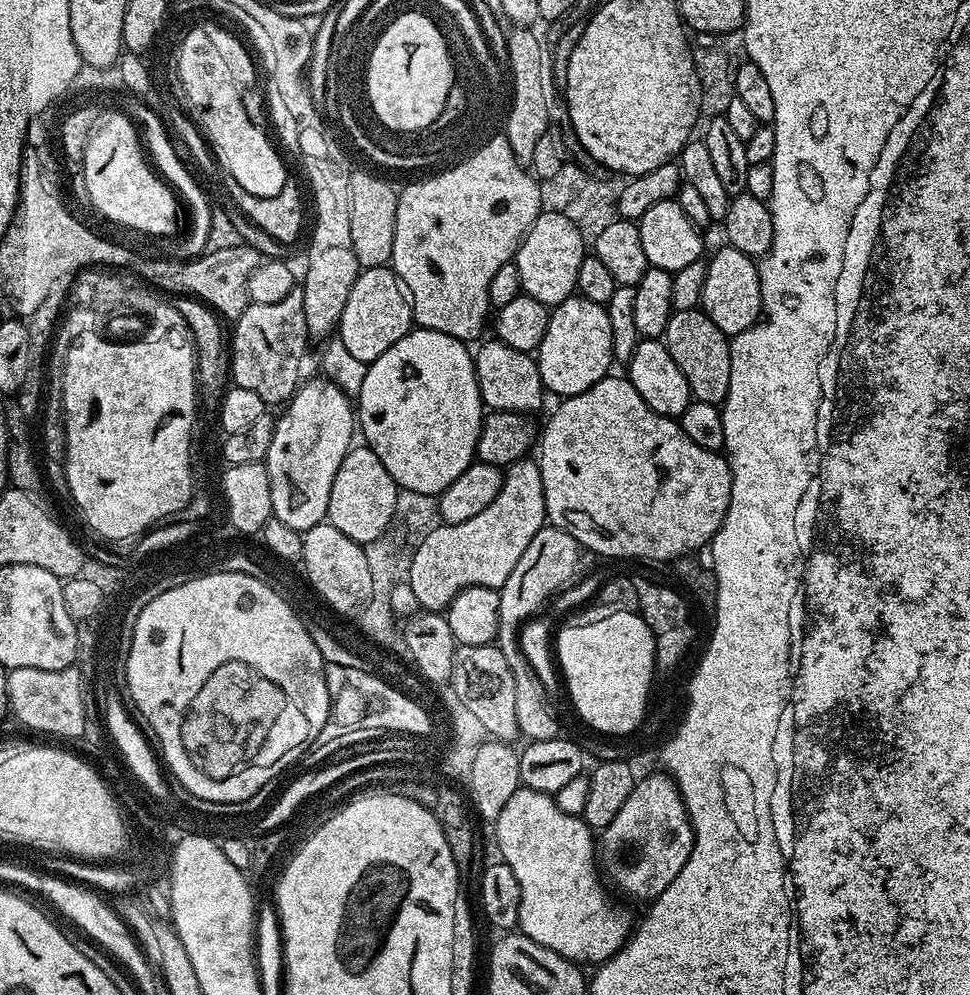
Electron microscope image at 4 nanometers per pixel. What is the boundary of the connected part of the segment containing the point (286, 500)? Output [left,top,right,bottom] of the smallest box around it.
[264,376,356,532]

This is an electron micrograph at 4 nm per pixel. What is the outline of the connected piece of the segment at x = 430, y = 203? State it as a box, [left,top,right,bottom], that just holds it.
[390,134,542,342]

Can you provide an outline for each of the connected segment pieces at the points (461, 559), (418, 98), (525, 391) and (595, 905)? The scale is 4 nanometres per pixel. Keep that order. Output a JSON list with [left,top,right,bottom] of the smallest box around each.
[[406,463,546,613],[372,14,454,128],[475,338,546,414],[495,787,634,966]]

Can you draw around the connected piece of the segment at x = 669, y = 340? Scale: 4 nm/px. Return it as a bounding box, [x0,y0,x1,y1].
[662,307,730,405]

